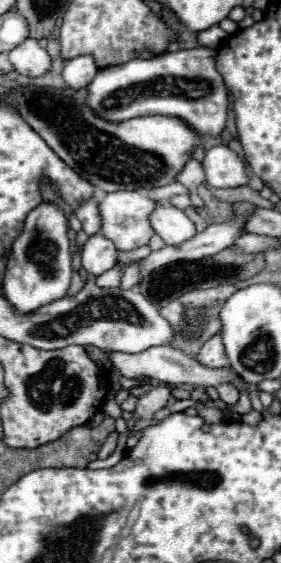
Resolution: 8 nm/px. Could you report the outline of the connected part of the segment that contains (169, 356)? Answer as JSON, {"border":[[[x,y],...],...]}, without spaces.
{"border":[[[156,346],[156,348],[148,348],[144,352],[138,354],[124,354],[124,352],[106,352],[108,360],[112,362],[112,366],[126,378],[138,378],[138,376],[148,376],[152,380],[170,384],[170,386],[198,386],[198,388],[208,388],[208,386],[218,386],[222,382],[232,382],[238,390],[244,390],[244,380],[236,378],[234,372],[226,370],[226,368],[204,368],[204,364],[200,364],[196,358],[172,348],[172,346]]]}

